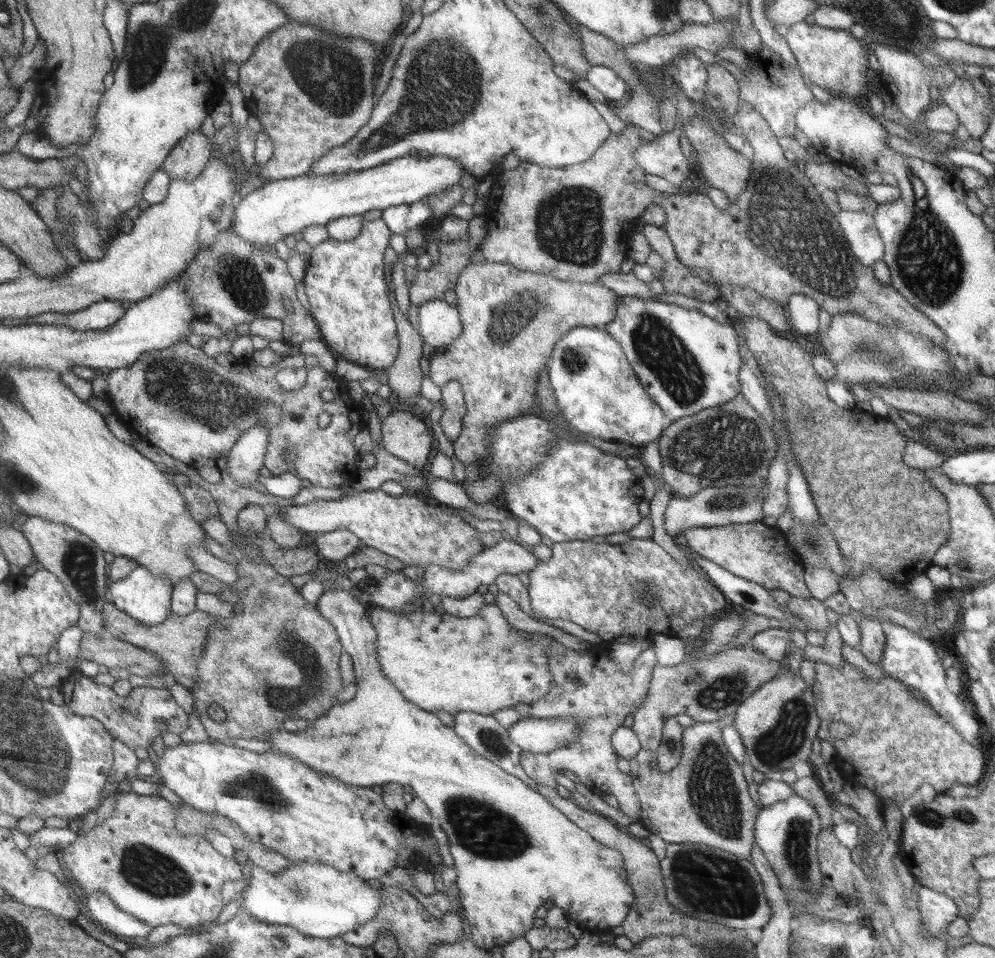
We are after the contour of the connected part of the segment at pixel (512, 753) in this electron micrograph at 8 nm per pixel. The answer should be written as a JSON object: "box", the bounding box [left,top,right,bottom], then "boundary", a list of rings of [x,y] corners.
{"box":[453,712,528,780],"boundary":[[[457,712],[453,728],[480,756],[495,761],[512,776],[520,776],[521,780],[528,778],[520,765],[522,748],[510,740],[508,728],[504,728],[494,716]]]}

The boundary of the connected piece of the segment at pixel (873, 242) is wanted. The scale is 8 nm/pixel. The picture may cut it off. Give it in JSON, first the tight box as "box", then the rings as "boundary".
{"box":[835,210,886,267],"boundary":[[[841,210],[835,217],[860,263],[872,267],[886,256],[886,244],[871,213]]]}

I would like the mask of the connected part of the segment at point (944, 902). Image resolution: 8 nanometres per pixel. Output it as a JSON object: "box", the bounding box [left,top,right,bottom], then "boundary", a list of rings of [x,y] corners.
{"box":[917,886,959,935],"boundary":[[[924,886],[919,887],[917,895],[921,920],[930,935],[946,932],[947,927],[959,917],[958,905],[952,898]]]}

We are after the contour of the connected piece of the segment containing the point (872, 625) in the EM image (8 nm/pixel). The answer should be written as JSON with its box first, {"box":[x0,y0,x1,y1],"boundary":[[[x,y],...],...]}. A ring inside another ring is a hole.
{"box":[858,615,887,664],"boundary":[[[863,615],[858,618],[858,626],[861,632],[858,649],[869,662],[878,664],[884,653],[884,647],[887,646],[887,637],[882,628],[882,622],[876,617]]]}

